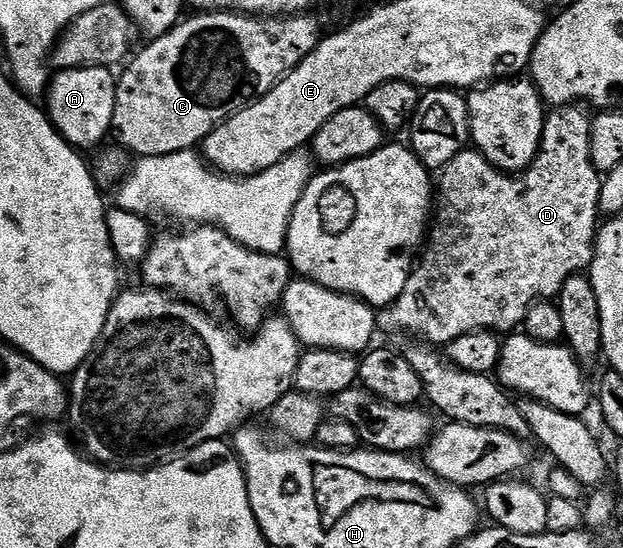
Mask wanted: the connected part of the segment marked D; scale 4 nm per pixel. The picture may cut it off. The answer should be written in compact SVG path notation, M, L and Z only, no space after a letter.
M578 104L552 108L546 114L543 122L543 143L539 147L539 153L535 156L533 164L523 170L521 175L504 173L493 163L489 163L489 159L485 159L485 155L481 155L474 147L464 149L448 165L443 166L441 170L443 178L440 181L438 178L437 181L437 204L433 209L433 224L430 226L425 248L422 250L417 264L412 268L410 279L405 283L405 291L401 291L399 298L386 310L389 328L400 329L403 333L411 333L407 335L415 339L422 339L436 347L446 347L451 344L453 339L461 339L461 335L469 335L482 329L507 335L518 330L526 322L529 311L534 307L536 301L558 298L560 291L563 290L565 283L571 276L577 276L590 270L591 261L595 258L597 226L601 221L599 200L601 199L603 177L591 158L591 122L593 117L590 112L587 114L586 111L588 112L586 108L580 107Z

